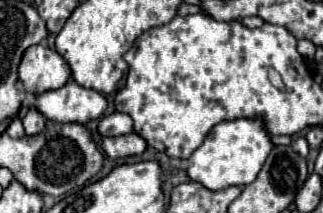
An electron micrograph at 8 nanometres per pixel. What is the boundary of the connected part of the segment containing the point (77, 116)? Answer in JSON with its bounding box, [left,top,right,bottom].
[34,81,108,123]

